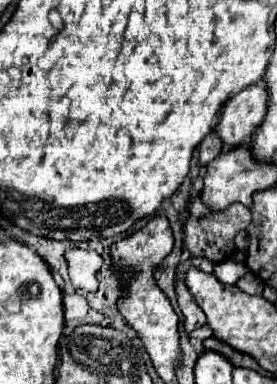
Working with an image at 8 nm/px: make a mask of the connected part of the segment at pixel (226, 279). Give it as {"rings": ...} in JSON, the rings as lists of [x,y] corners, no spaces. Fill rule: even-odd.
{"rings":[[[226,260],[226,262],[220,262],[216,264],[214,268],[214,276],[224,282],[224,284],[236,284],[244,274],[248,272],[248,268],[244,264],[238,264],[238,262],[232,262],[232,260]]]}

